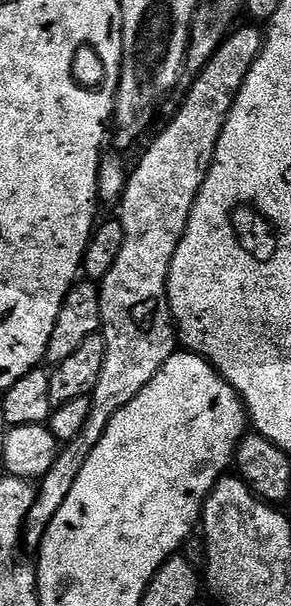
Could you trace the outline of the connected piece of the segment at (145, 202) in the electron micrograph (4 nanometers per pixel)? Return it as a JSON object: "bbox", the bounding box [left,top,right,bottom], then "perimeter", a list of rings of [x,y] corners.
{"bbox":[21,26,265,552],"perimeter":[[[241,26],[232,29],[216,48],[215,55],[194,75],[195,83],[188,88],[179,111],[156,136],[155,143],[144,152],[135,171],[130,171],[123,197],[117,206],[123,243],[112,267],[97,286],[105,356],[95,388],[89,395],[91,414],[79,434],[55,455],[49,472],[38,483],[35,502],[23,523],[21,537],[22,545],[28,546],[31,552],[38,551],[51,517],[69,492],[89,452],[93,452],[101,440],[111,417],[125,408],[125,404],[129,404],[129,400],[133,400],[133,396],[137,396],[137,392],[141,392],[141,388],[157,376],[161,364],[176,353],[177,331],[167,303],[167,273],[171,257],[177,252],[177,244],[187,227],[191,206],[203,183],[203,175],[207,173],[211,153],[215,150],[231,101],[259,55],[265,37],[262,29]]]}

